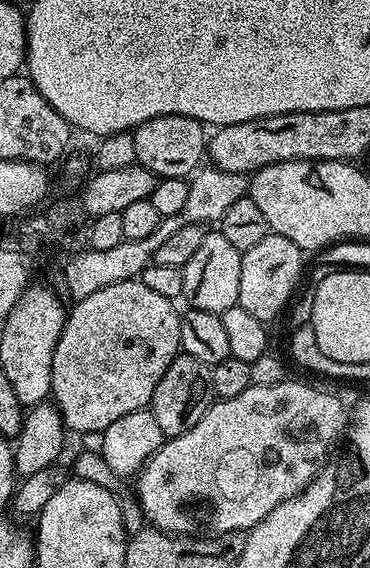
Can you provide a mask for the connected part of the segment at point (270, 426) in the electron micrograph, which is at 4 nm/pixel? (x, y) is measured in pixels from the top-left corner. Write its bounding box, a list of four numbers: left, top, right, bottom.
[133,379,349,535]

